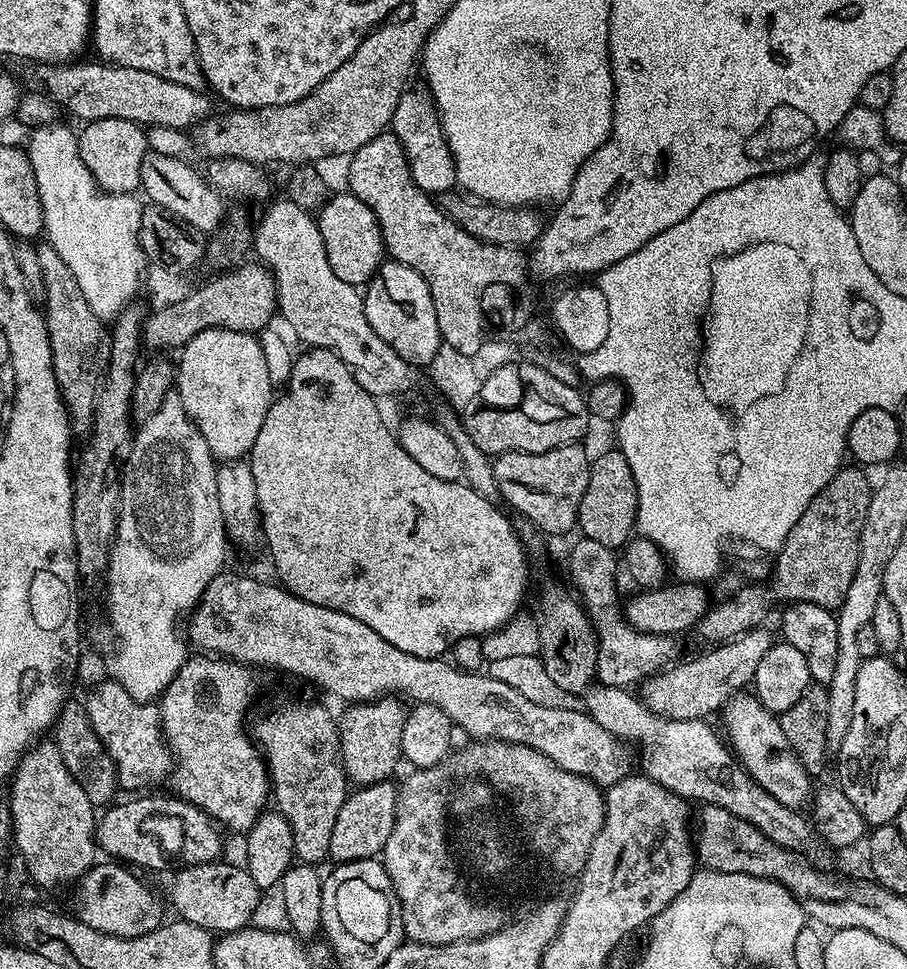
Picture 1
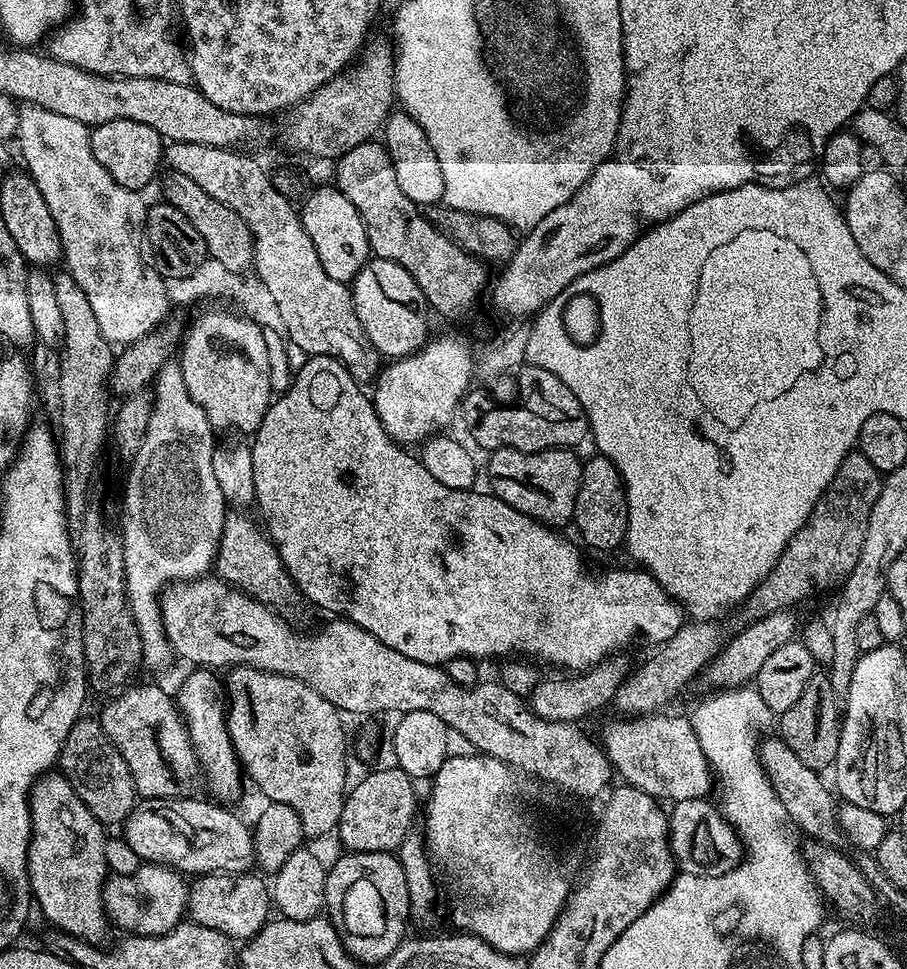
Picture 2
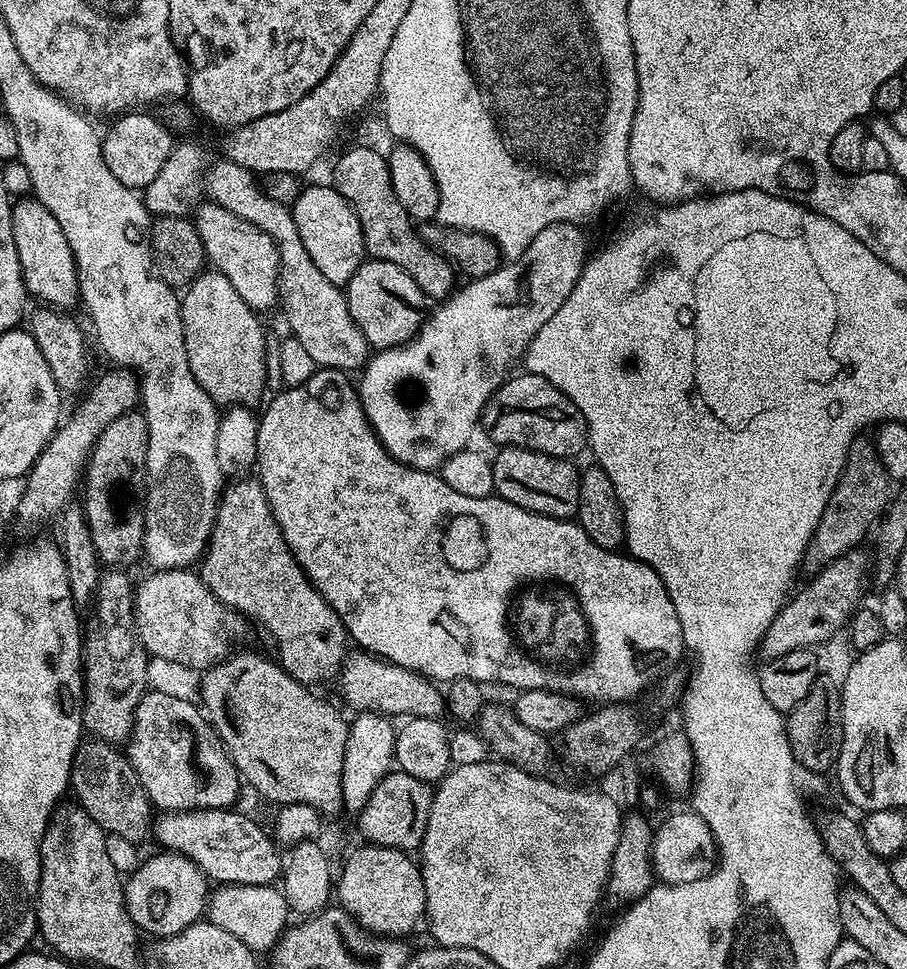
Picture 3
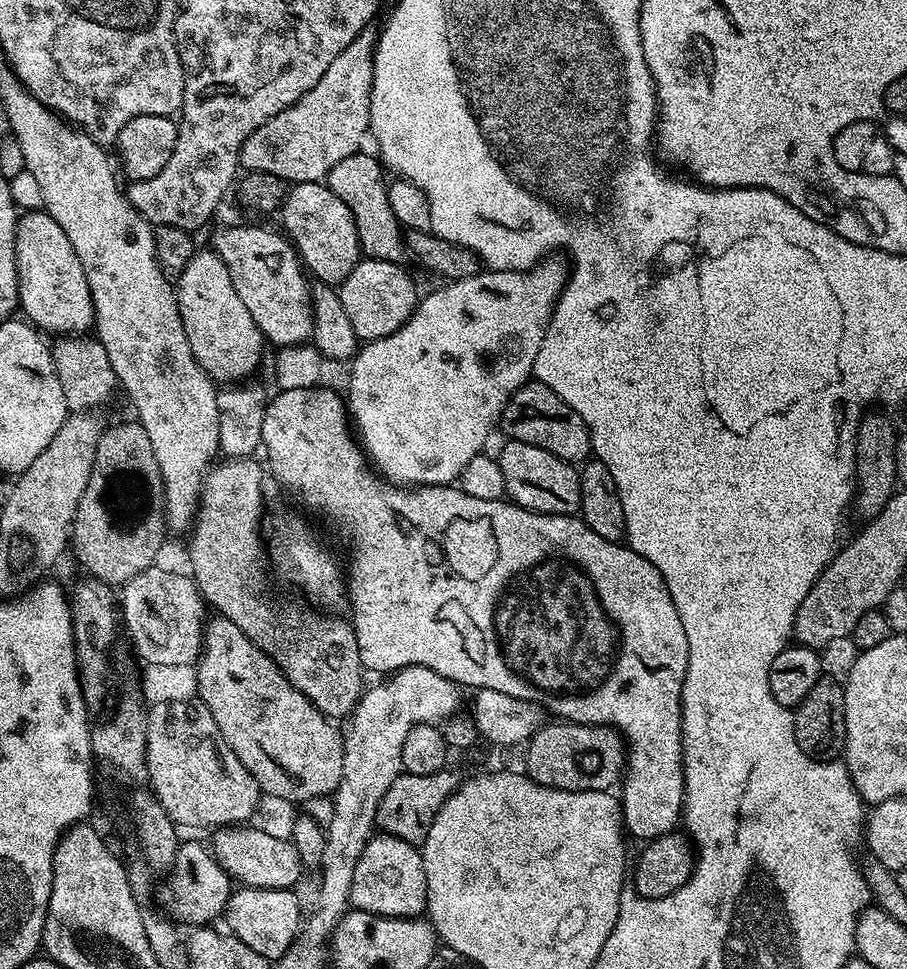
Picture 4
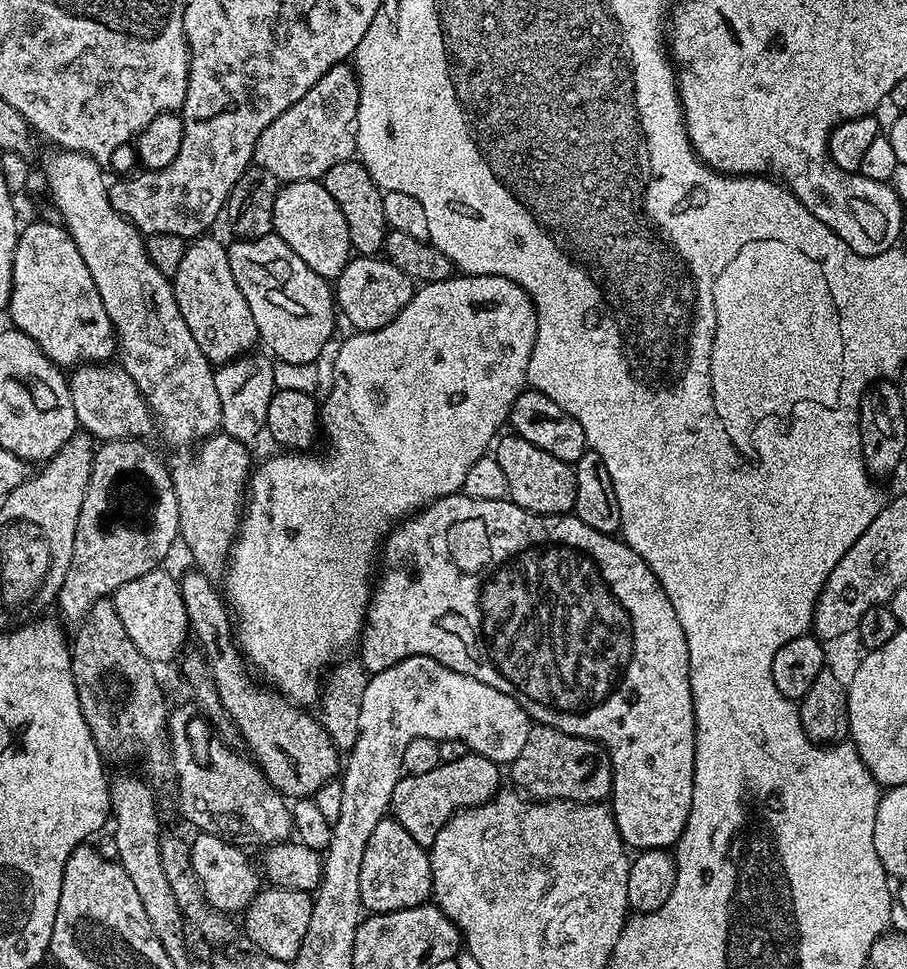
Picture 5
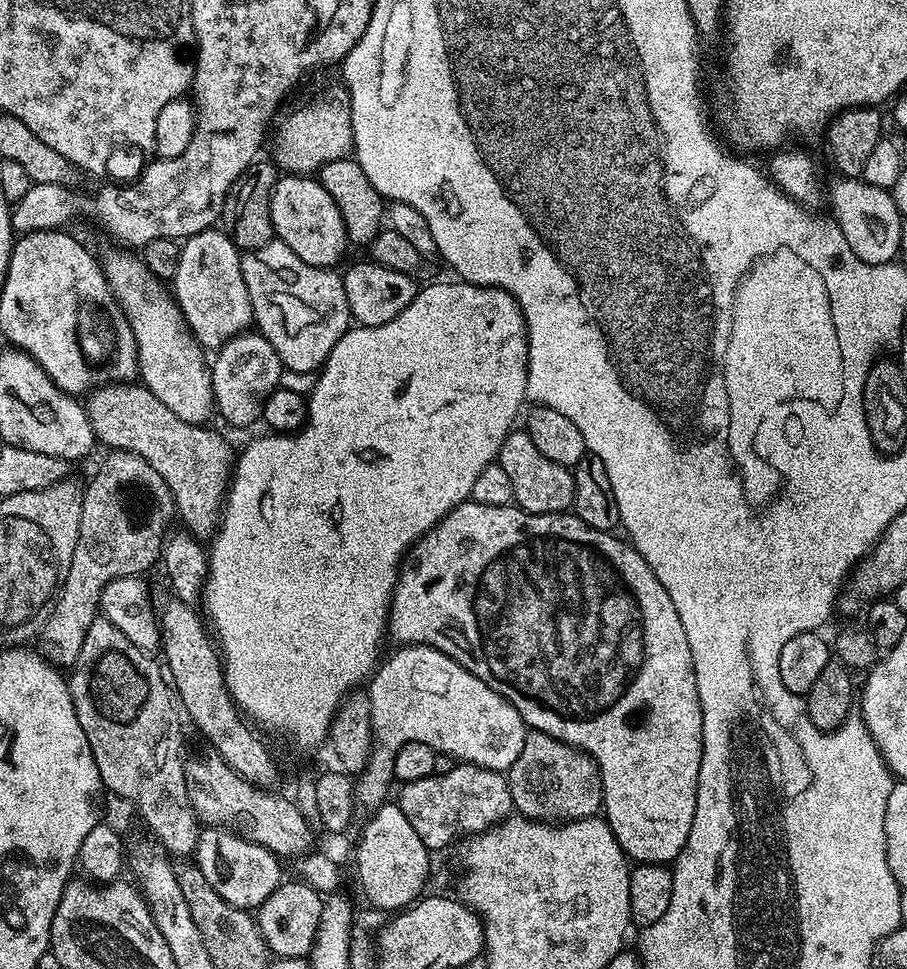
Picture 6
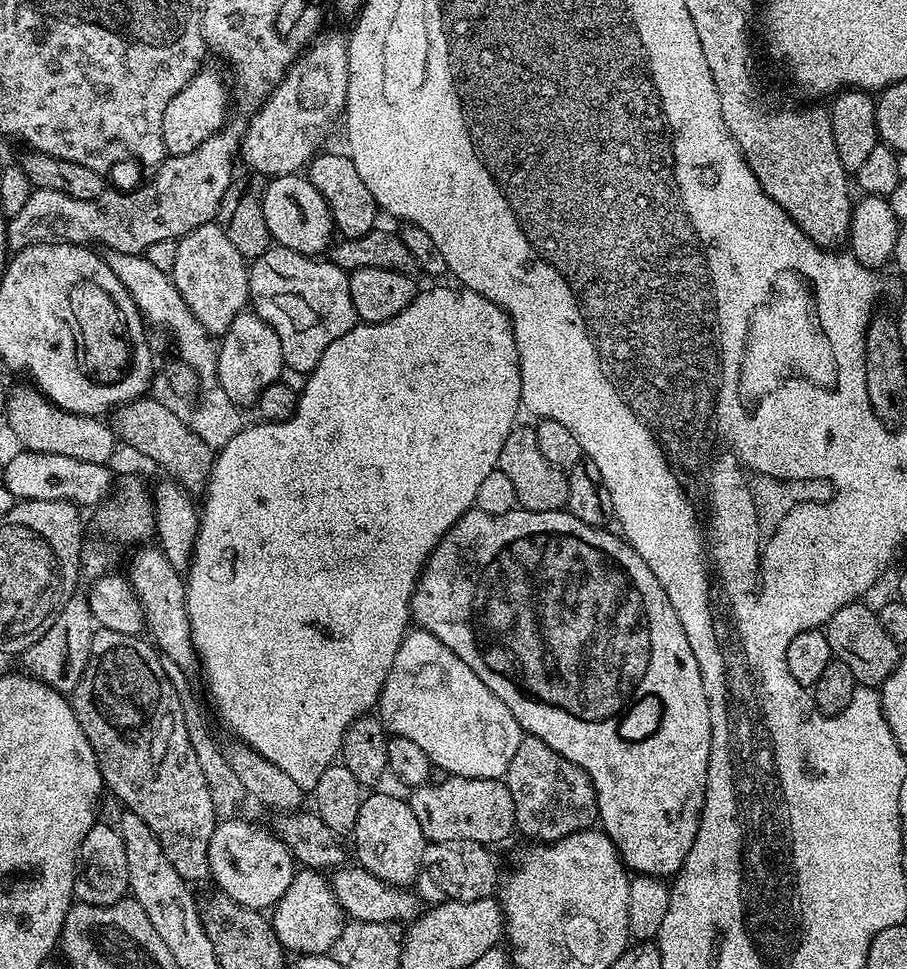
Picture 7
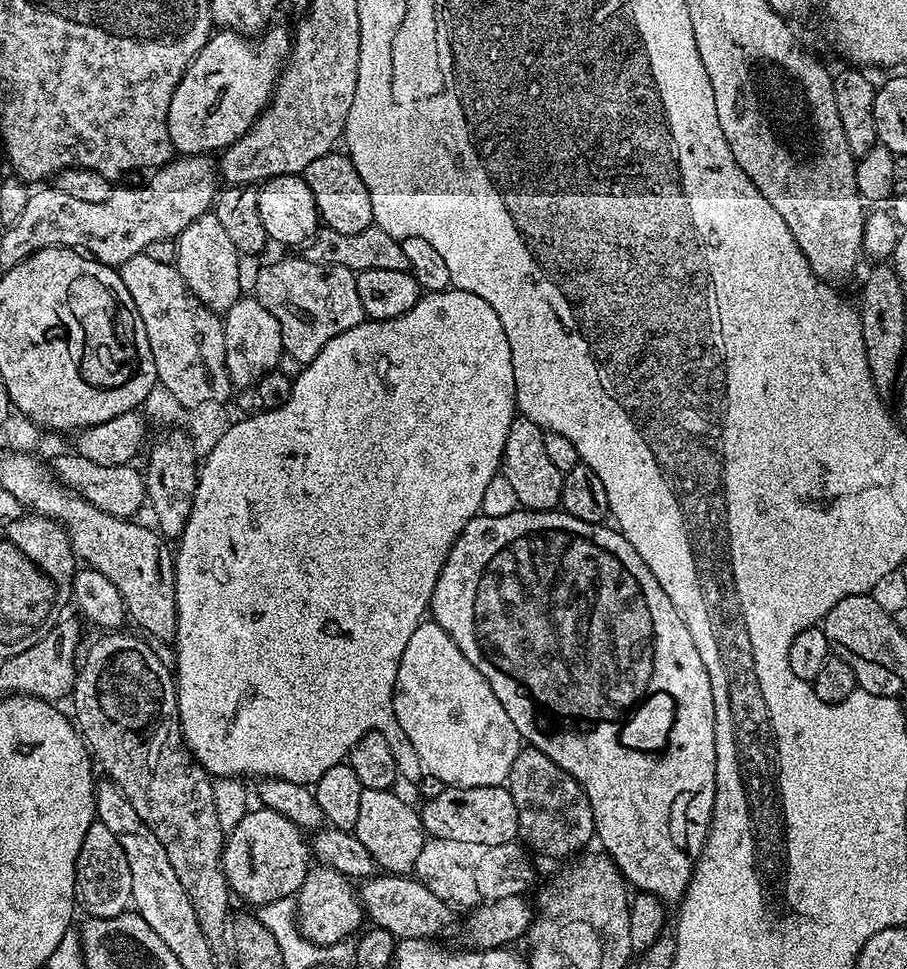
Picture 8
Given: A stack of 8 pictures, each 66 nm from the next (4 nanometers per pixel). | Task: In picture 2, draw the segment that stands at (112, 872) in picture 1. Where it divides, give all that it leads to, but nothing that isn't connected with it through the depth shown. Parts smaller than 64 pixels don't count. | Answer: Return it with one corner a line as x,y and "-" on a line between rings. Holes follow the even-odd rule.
147,862
141,863
138,867
140,868
136,872
120,876
114,874
104,881
104,915
115,927
117,925
126,930
125,933
129,935
160,936
183,921
187,913
190,886
187,879
173,868

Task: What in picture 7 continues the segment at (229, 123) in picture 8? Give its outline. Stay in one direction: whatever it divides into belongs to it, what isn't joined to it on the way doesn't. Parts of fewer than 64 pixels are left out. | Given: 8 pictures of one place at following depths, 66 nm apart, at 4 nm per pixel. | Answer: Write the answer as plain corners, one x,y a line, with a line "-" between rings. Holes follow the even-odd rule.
209,66
201,67
194,78
174,98
170,98
170,106
166,106
166,114
162,114
162,142
168,156
190,154
206,138
210,138
224,127
230,108
230,88
224,80

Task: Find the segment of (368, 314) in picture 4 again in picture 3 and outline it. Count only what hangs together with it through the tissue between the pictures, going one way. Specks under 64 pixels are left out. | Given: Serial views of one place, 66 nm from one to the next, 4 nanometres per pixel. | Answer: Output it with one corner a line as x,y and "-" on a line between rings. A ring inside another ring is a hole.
379,258
365,259
346,286
348,309
366,342
373,349
398,348
407,344
426,319
424,291
394,262

